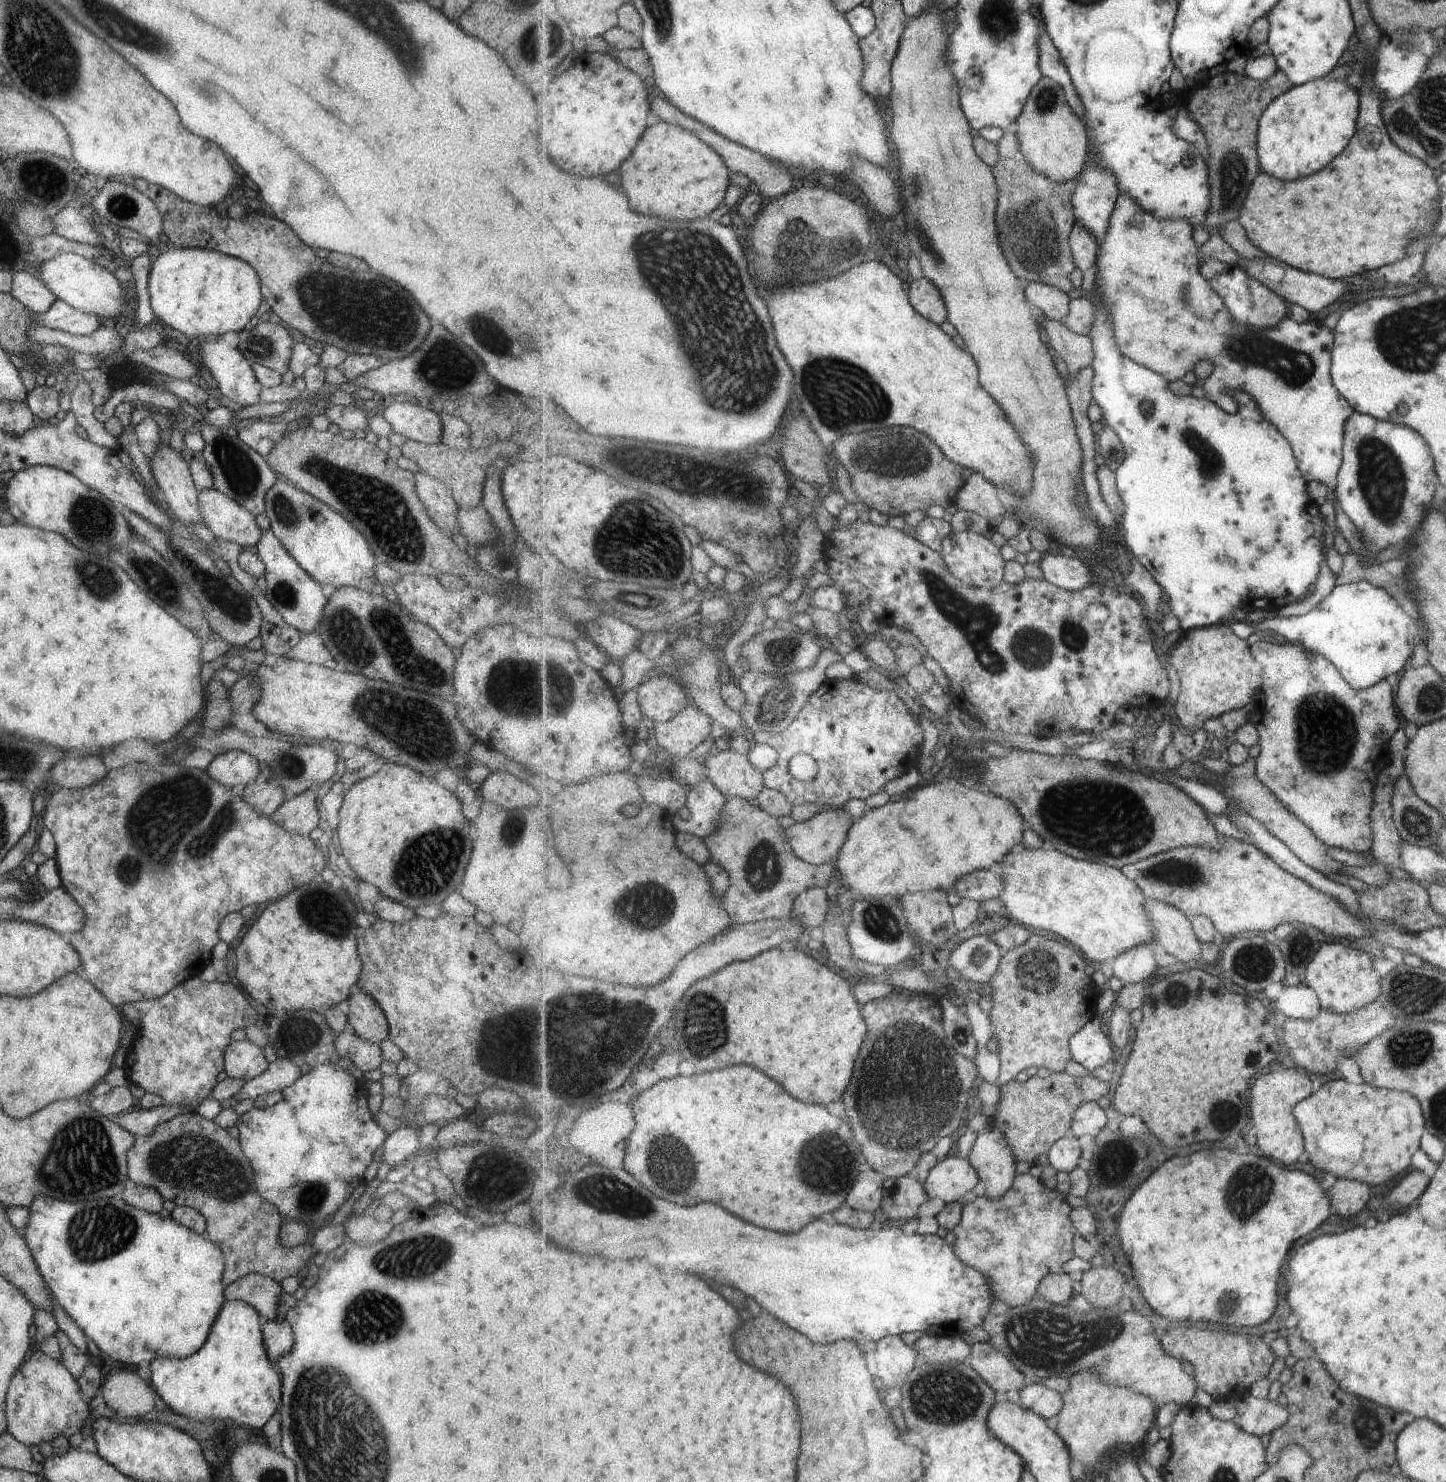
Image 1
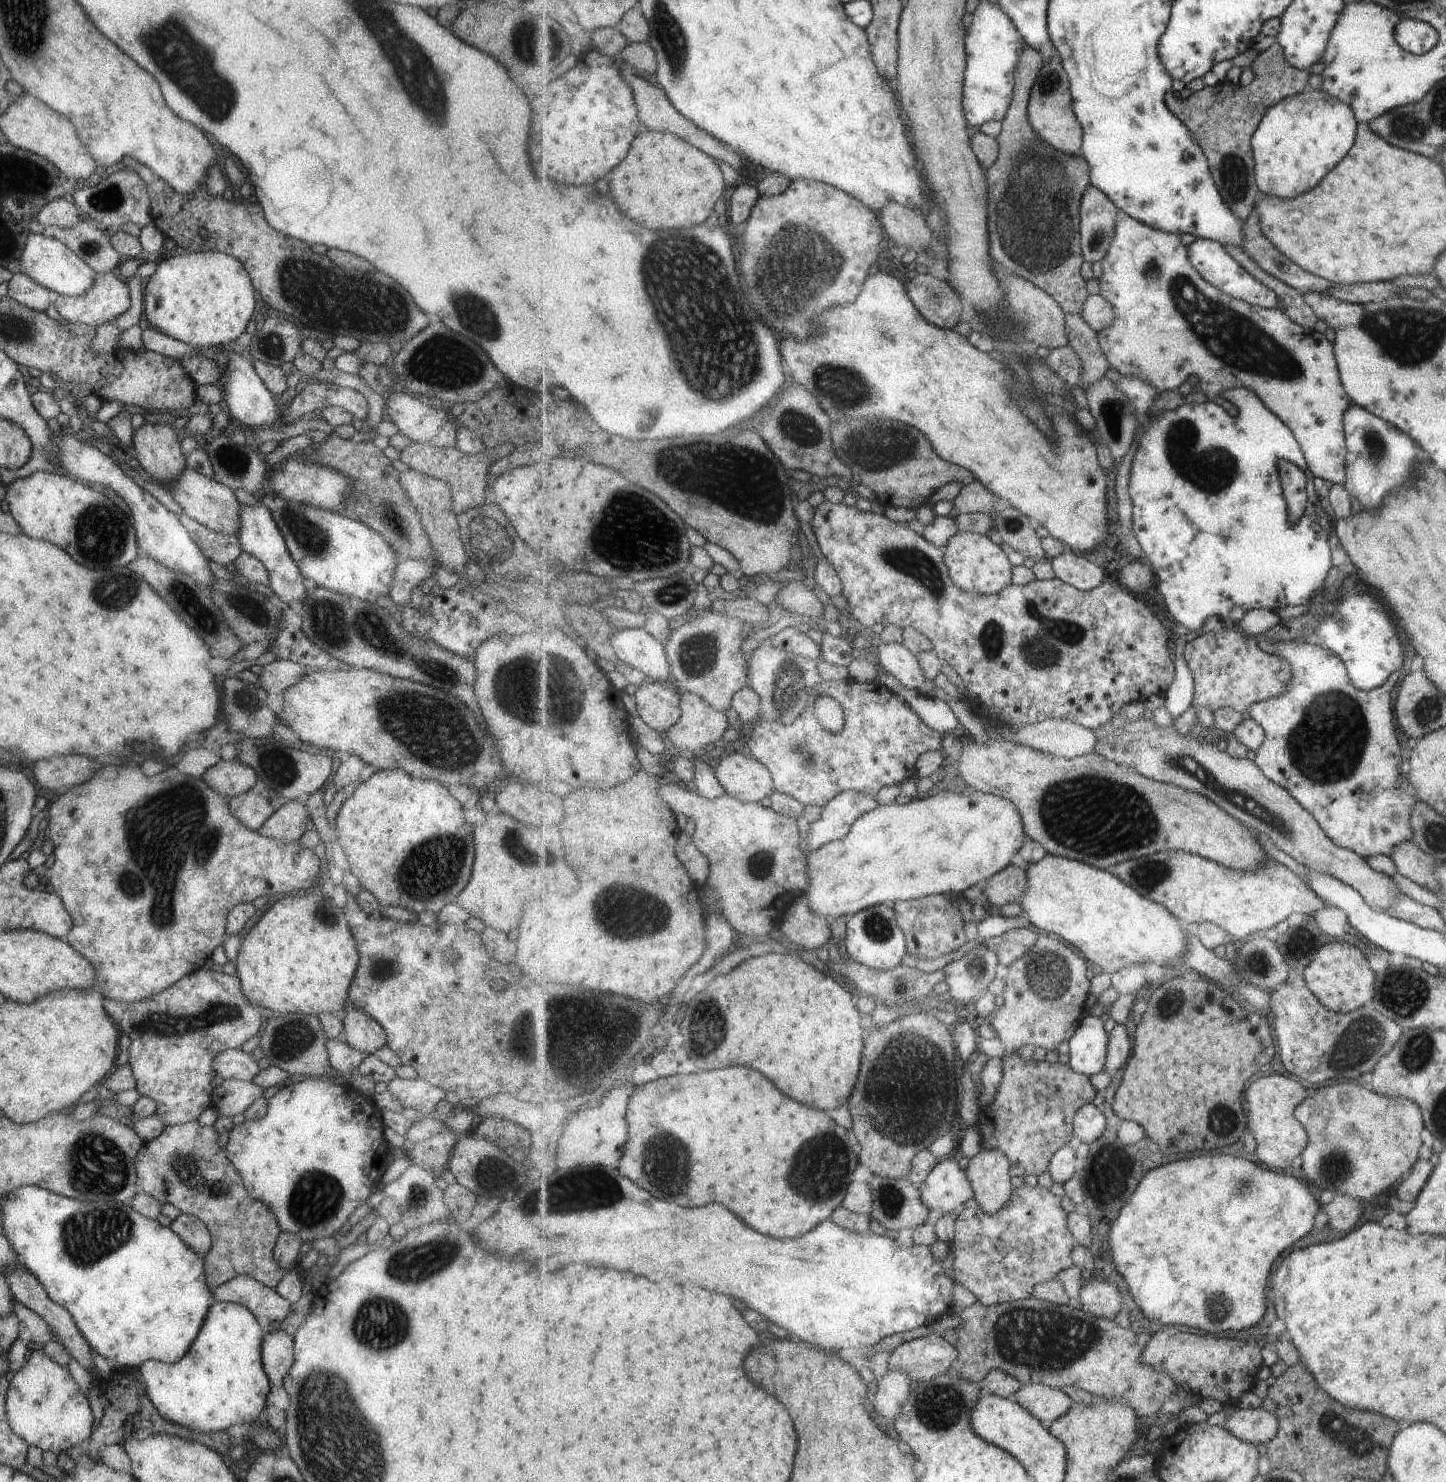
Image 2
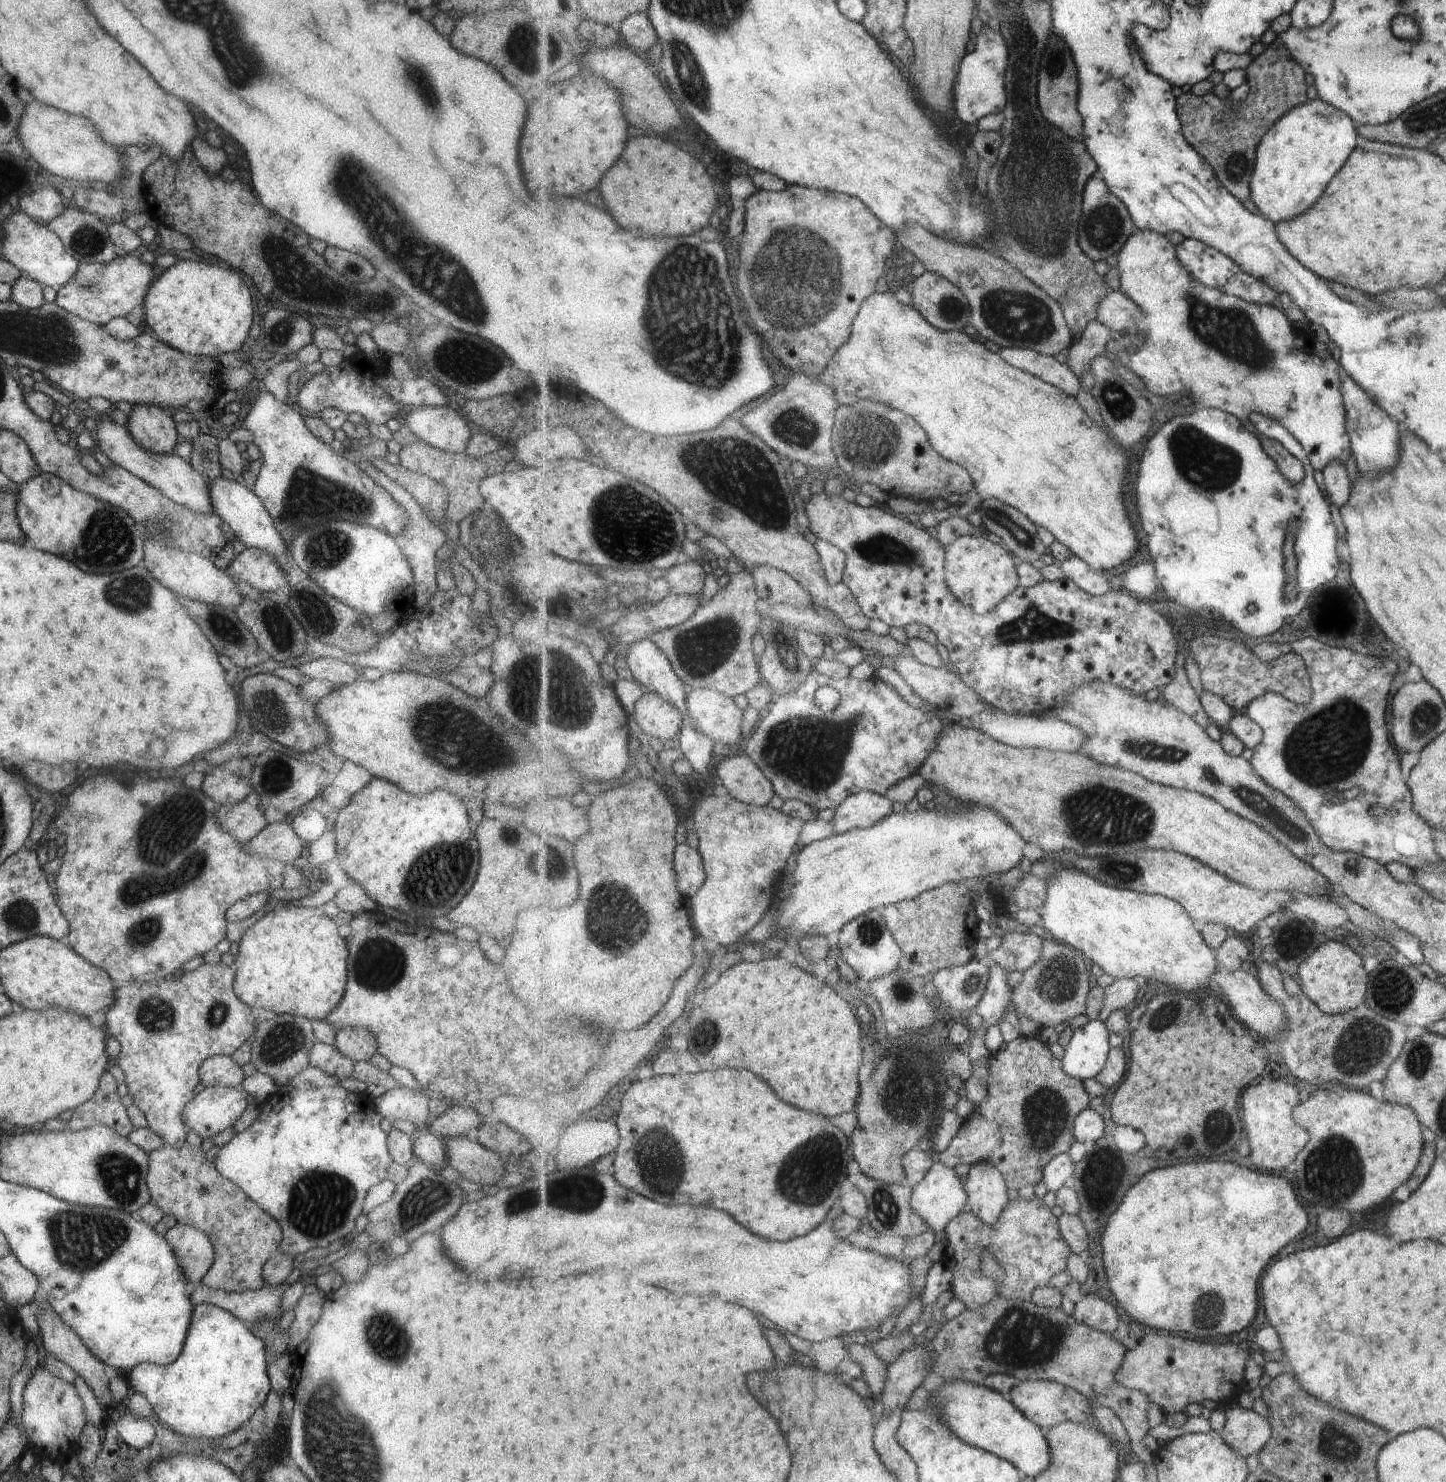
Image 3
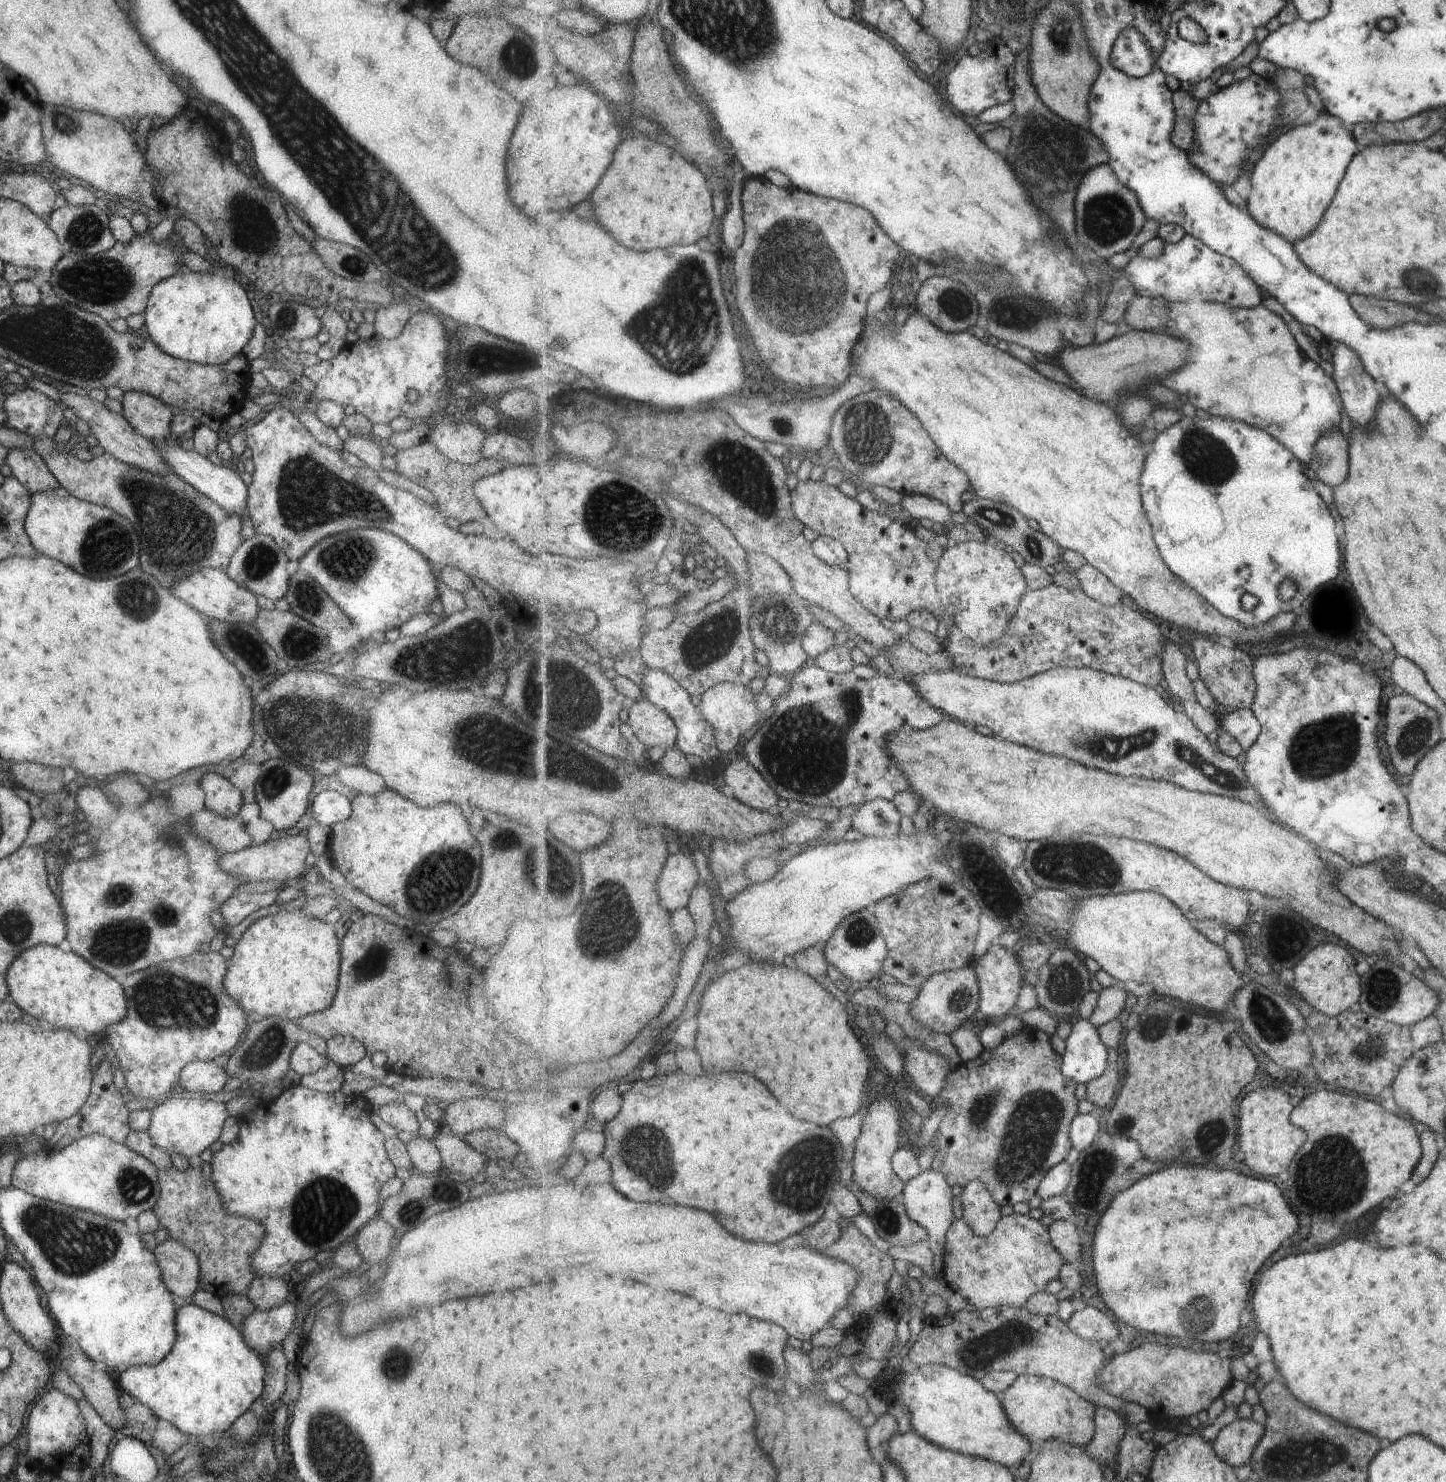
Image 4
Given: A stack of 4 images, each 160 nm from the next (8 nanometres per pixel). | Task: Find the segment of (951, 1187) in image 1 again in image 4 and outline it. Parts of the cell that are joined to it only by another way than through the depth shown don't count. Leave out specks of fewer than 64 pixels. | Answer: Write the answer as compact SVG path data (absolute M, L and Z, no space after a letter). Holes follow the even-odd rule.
M929 1169L923 1171L919 1176L908 1180L904 1186L904 1193L900 1197L905 1203L911 1220L923 1225L929 1233L929 1245L934 1252L936 1269L942 1274L945 1270L944 1256L947 1254L946 1242L948 1241L949 1229L954 1225L956 1213L954 1212L953 1190L944 1174Z

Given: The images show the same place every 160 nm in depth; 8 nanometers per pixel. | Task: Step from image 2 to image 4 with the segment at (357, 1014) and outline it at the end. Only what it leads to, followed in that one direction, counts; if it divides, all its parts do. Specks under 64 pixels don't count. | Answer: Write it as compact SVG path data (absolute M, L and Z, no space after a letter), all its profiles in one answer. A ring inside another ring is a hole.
M335 1035L326 1040L324 1055L329 1061L347 1070L352 1064L366 1056L366 1050L356 1038Z

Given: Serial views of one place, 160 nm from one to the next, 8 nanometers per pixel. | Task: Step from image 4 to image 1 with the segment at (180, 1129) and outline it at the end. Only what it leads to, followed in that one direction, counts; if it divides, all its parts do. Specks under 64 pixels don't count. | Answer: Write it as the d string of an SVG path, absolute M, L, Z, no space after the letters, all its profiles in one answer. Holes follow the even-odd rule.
M276 1057L261 1074L243 1083L243 1086L234 1094L231 1101L234 1099L241 1102L245 1098L254 1099L263 1092L281 1090L289 1086L300 1075L298 1068L289 1060Z

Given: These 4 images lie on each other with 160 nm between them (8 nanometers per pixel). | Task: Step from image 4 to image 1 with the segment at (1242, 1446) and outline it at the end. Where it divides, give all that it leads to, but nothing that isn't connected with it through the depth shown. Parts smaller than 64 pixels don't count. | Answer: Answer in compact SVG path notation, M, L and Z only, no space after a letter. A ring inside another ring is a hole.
M1250 1394L1235 1403L1238 1410L1238 1418L1235 1420L1237 1426L1258 1437L1279 1430L1291 1416L1287 1406L1266 1398L1255 1398Z

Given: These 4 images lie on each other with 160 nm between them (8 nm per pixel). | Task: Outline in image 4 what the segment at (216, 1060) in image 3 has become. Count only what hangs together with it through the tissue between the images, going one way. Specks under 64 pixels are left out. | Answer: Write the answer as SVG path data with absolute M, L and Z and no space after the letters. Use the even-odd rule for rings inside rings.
M191 1061L178 1070L179 1086L187 1092L197 1091L199 1094L211 1094L221 1090L228 1074L223 1067L214 1061Z

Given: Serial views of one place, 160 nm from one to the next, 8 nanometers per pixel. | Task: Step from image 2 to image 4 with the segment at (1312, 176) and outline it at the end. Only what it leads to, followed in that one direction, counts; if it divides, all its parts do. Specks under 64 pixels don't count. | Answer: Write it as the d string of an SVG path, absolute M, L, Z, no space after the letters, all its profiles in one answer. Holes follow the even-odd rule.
M1321 112L1313 123L1279 133L1253 166L1245 210L1259 226L1281 235L1292 245L1311 237L1325 218L1329 202L1355 152L1354 146L1350 129L1327 112Z

